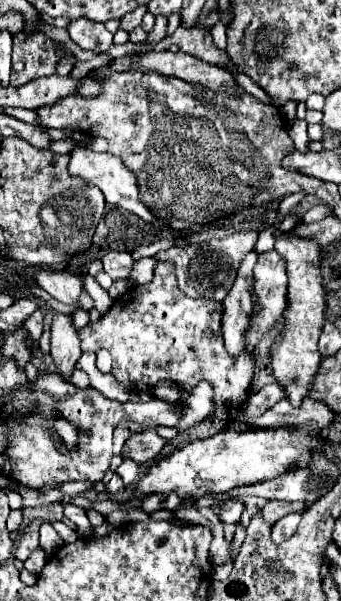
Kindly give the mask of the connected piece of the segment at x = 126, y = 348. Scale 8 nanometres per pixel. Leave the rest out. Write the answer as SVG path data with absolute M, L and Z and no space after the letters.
M157 261L153 269L151 283L145 285L131 285L127 293L113 301L113 307L101 315L95 323L87 325L93 333L81 341L81 351L99 351L107 349L113 357L113 375L119 383L123 383L129 391L149 391L155 387L157 381L173 381L181 391L191 393L199 381L207 381L213 385L215 395L213 403L217 411L239 409L247 401L247 391L251 387L255 357L251 351L243 351L239 357L231 357L223 347L223 333L221 333L221 319L223 319L223 305L213 299L191 299L179 287L175 279L175 267L167 261Z

